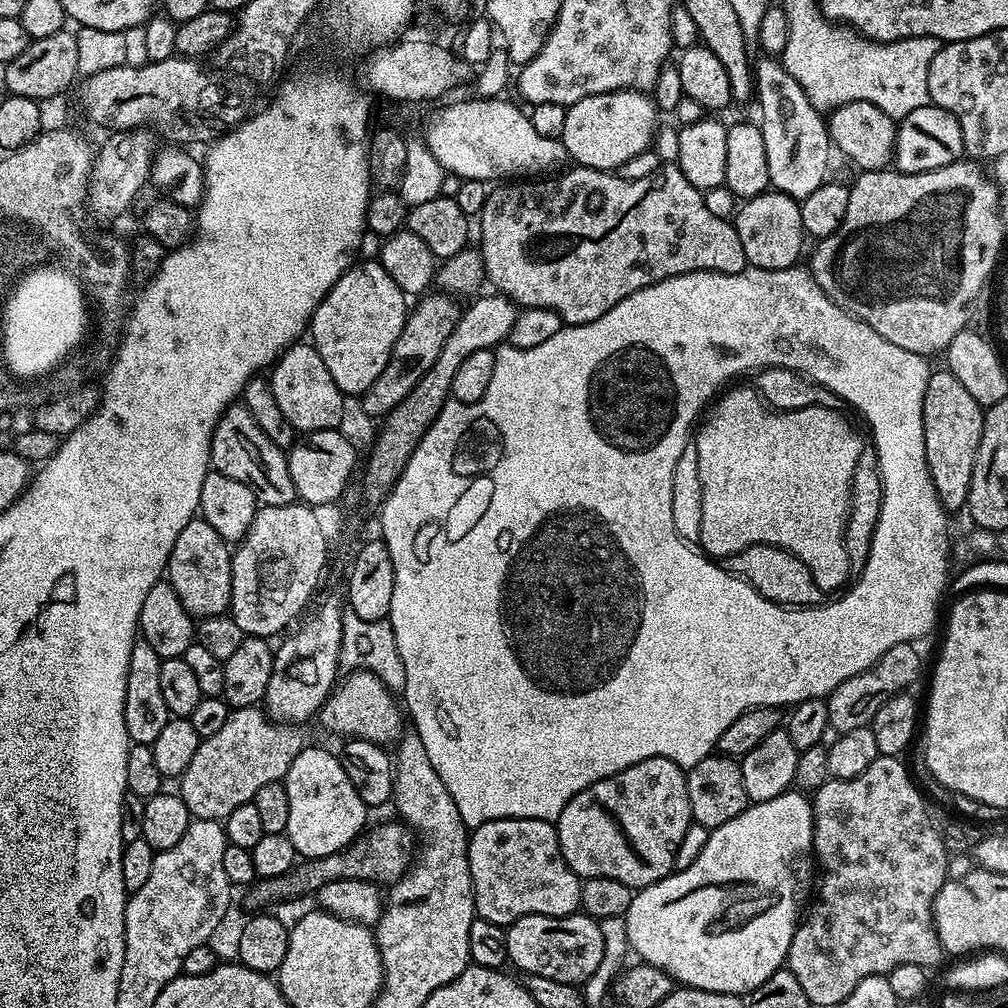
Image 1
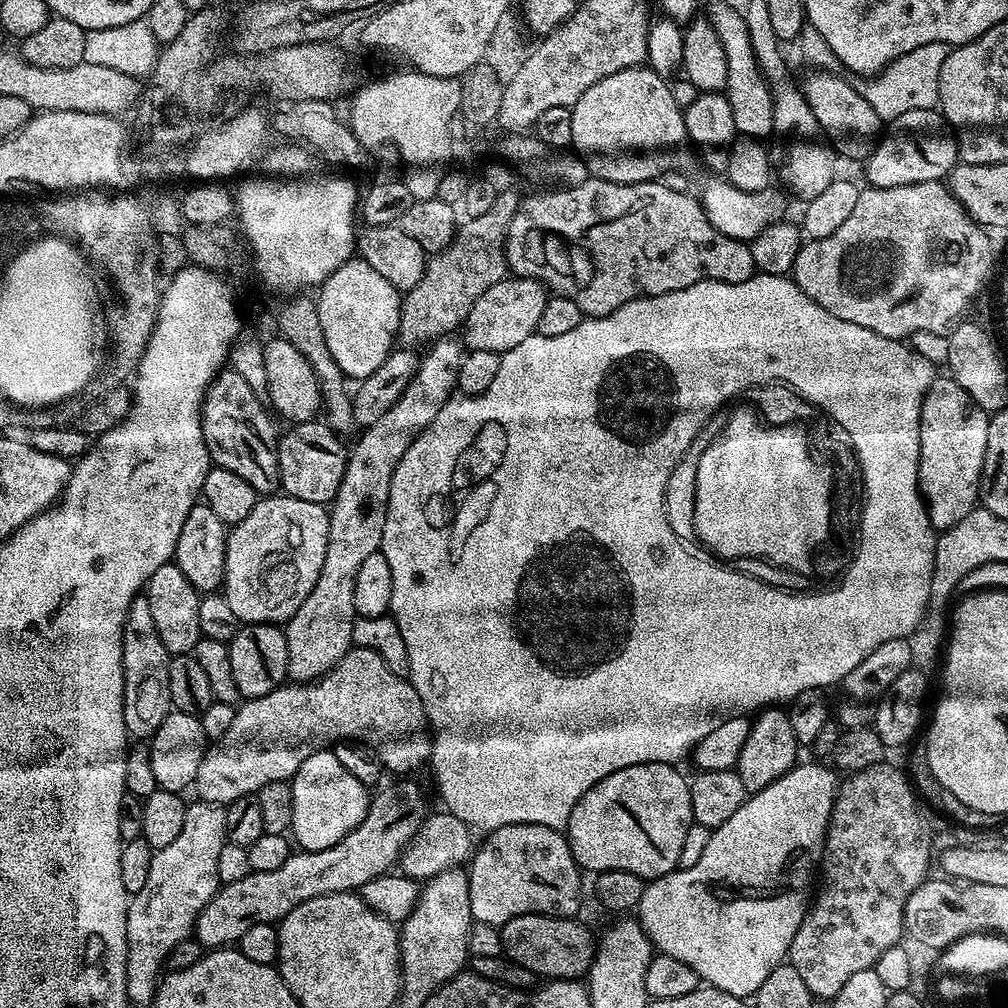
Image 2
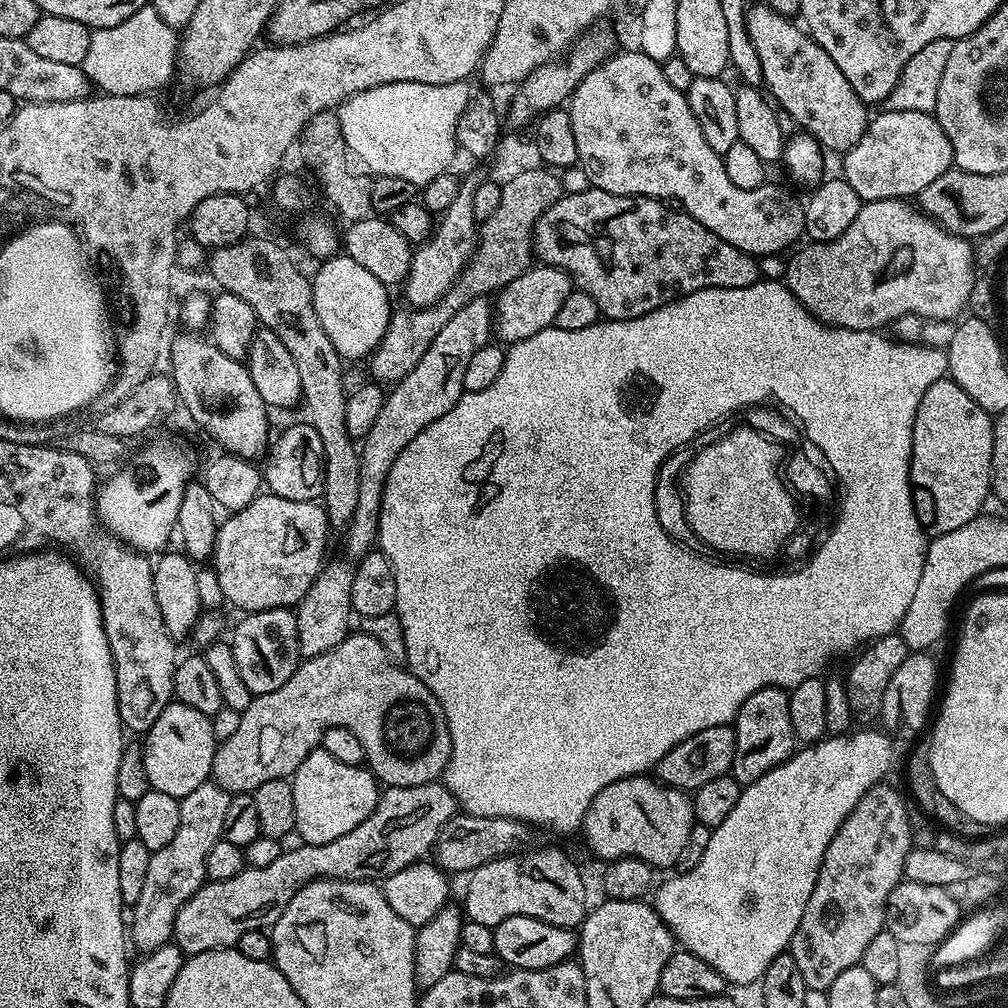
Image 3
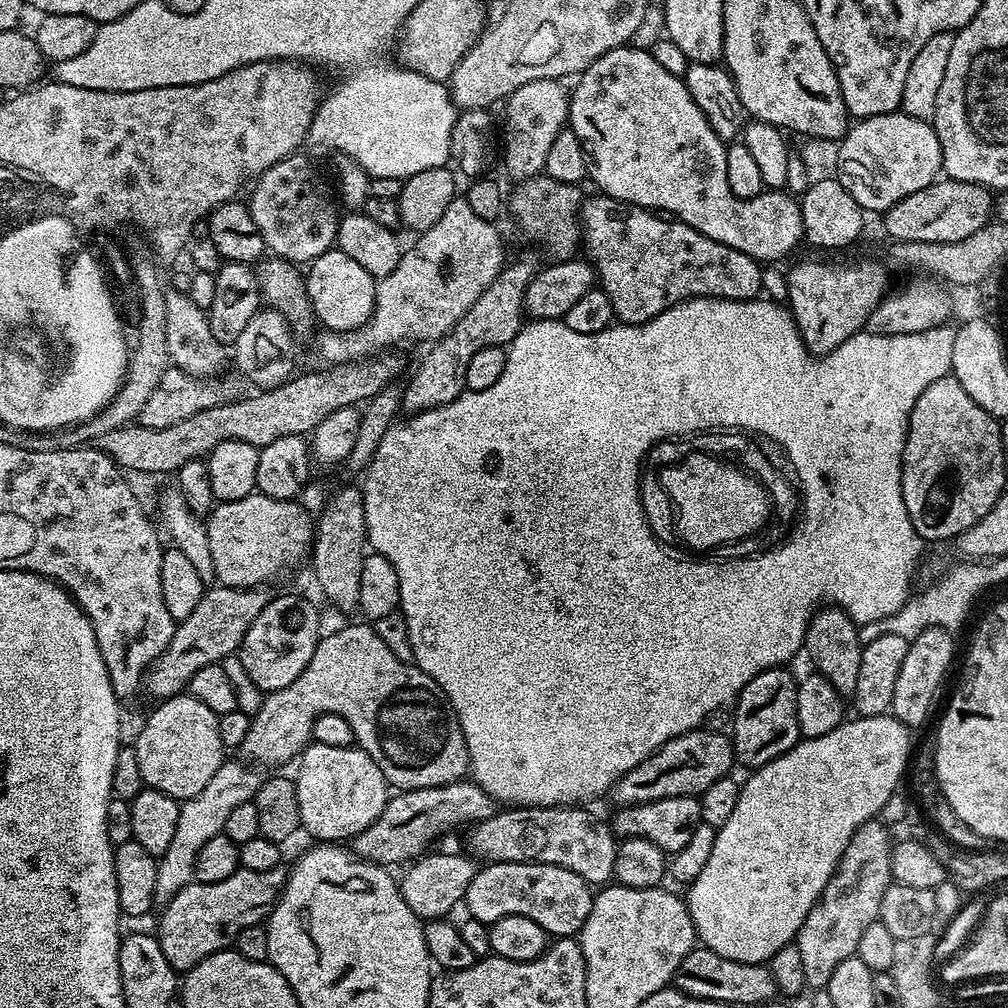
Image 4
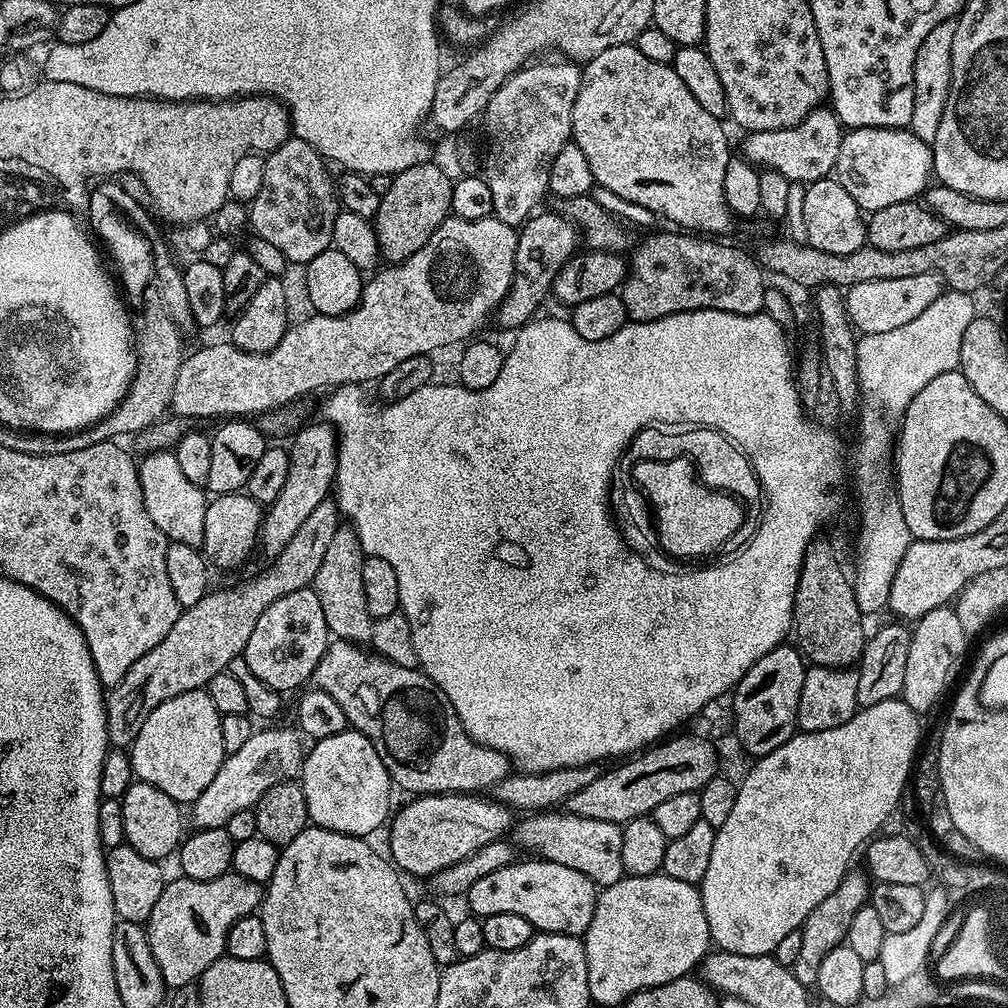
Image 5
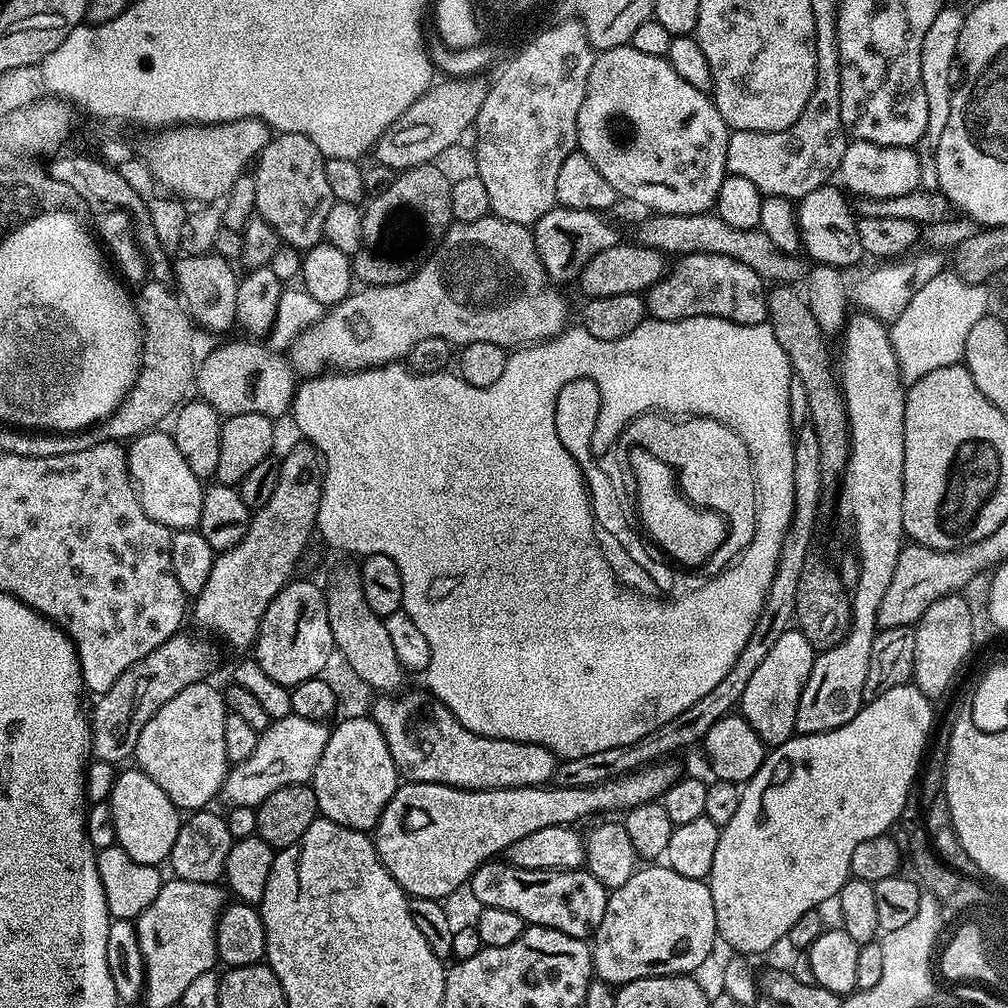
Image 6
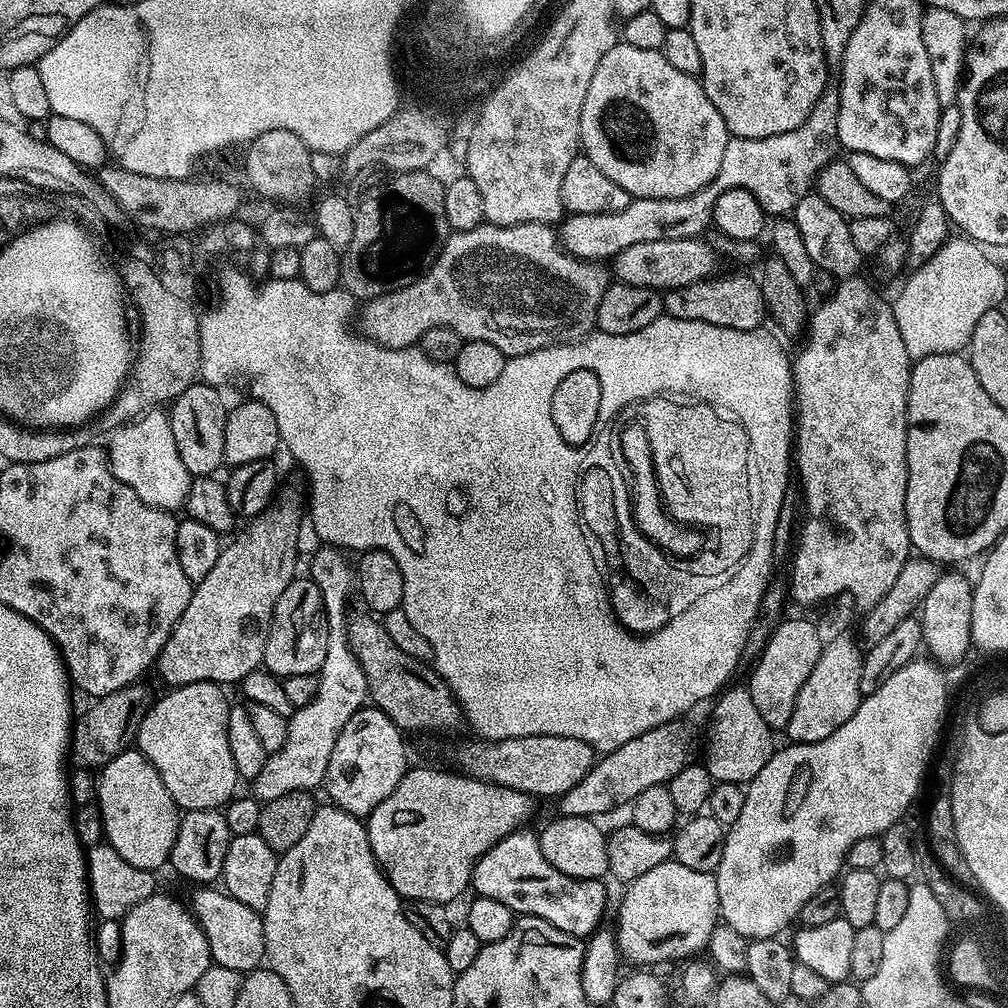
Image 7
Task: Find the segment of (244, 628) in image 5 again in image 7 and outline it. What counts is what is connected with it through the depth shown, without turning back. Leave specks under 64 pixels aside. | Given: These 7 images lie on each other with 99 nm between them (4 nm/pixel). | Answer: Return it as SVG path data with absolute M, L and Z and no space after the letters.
M143 683L131 684L129 688L118 690L109 696L101 696L95 701L93 708L75 717L72 726L72 743L70 760L76 768L96 770L101 767L102 758L117 756L137 739L140 723L148 713L150 699Z

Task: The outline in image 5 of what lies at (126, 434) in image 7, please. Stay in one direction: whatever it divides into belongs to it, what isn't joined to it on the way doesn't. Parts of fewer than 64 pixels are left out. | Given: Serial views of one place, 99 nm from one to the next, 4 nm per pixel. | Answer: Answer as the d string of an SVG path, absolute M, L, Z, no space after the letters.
M172 450L149 452L139 461L138 467L146 514L150 514L154 526L158 526L158 530L162 530L164 537L173 544L200 548L204 543L209 501L205 489L186 478L186 473L179 468L178 458Z

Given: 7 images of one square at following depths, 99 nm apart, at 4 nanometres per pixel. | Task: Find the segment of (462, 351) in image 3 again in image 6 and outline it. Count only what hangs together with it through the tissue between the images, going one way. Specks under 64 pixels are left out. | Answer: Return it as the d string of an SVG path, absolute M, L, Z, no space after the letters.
M551 208L532 228L534 246L540 255L542 266L546 270L549 281L575 281L580 271L602 250L610 250L610 246L618 243L616 228L608 221L607 215L590 210L574 210L573 208Z

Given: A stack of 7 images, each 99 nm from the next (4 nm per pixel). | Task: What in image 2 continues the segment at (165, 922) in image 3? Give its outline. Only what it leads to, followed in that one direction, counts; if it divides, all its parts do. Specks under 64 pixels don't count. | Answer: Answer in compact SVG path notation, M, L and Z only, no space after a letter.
M201 799L195 803L188 804L182 834L178 834L170 846L153 851L150 875L142 890L135 892L128 901L126 994L132 1006L151 1005L155 1001L168 956L178 942L193 935L198 914L222 887L218 878L218 853L226 843L226 814L221 805L208 804Z

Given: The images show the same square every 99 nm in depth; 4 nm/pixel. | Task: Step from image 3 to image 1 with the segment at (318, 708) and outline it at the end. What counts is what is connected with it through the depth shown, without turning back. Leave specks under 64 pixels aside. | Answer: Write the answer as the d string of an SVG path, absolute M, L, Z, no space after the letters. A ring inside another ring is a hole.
M352 670L347 673L348 677L341 679L328 696L327 702L318 713L318 721L324 728L329 728L332 732L337 732L340 738L355 738L358 740L369 740L381 746L392 746L399 741L406 731L406 716L402 711L402 704L396 700L388 687L380 681L379 676L372 672L363 670ZM260 706L229 711L226 726L218 734L201 739L190 766L178 777L178 794L186 802L188 813L197 820L222 822L230 810L252 803L264 784L283 781L290 762L306 746L300 732L303 731L295 724L277 723Z

